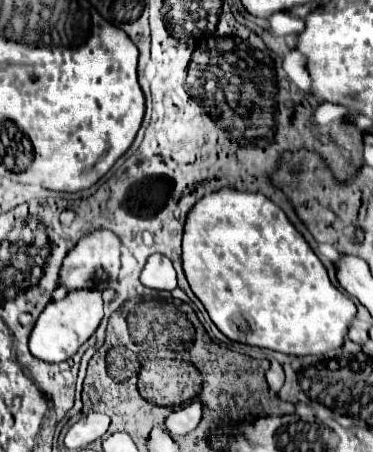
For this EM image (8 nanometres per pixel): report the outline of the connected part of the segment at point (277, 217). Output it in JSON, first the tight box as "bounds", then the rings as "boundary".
{"bounds":[183,188,357,356],"boundary":[[[223,188],[199,200],[187,216],[183,234],[183,270],[195,296],[209,312],[213,324],[241,344],[269,348],[291,356],[323,354],[343,346],[357,308],[337,290],[323,262],[315,256],[303,234],[291,224],[285,212],[263,194]]]}

